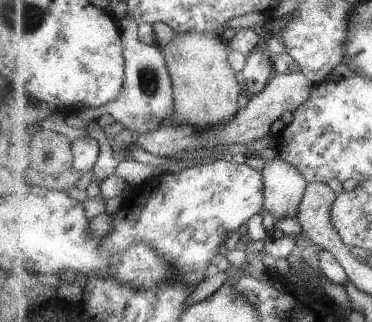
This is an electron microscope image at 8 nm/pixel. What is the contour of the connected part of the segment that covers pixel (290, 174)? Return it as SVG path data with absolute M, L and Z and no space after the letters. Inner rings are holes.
M276 155L265 162L263 169L265 183L265 202L263 211L268 211L274 220L282 215L294 217L307 191L309 182L294 164Z

